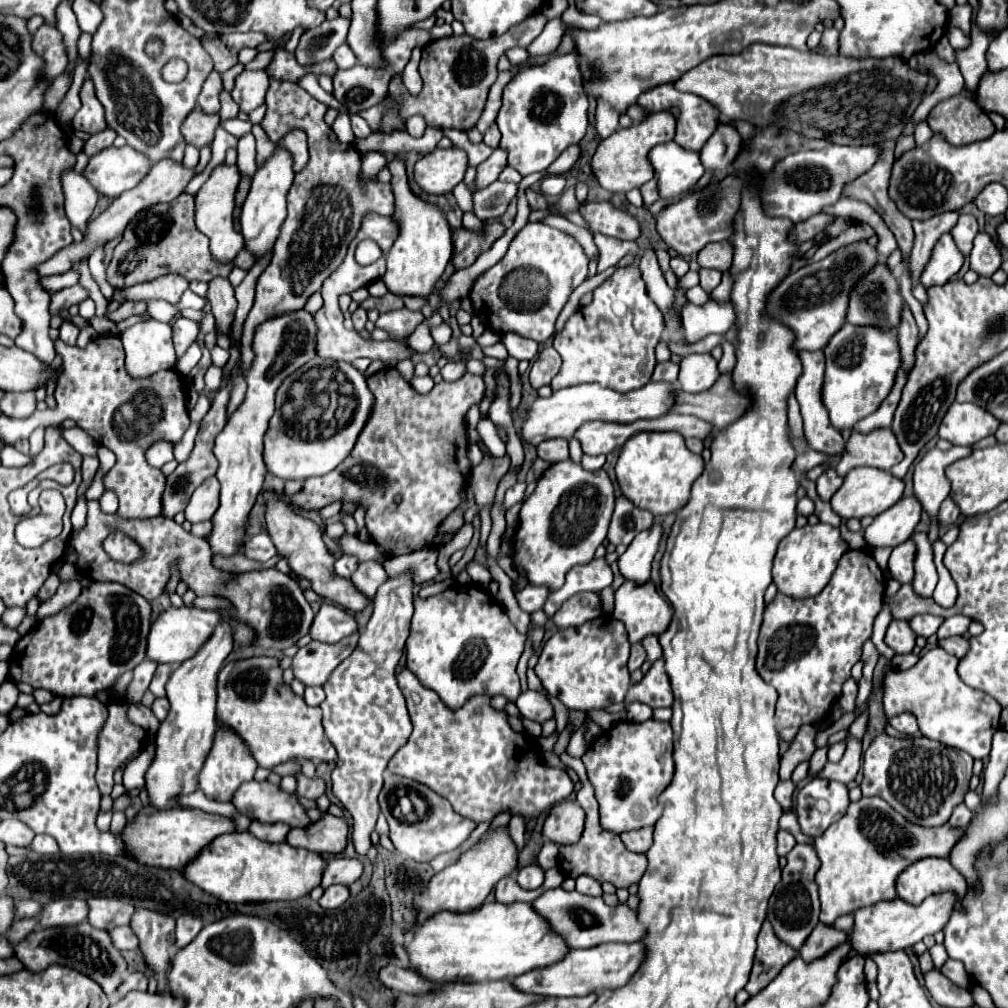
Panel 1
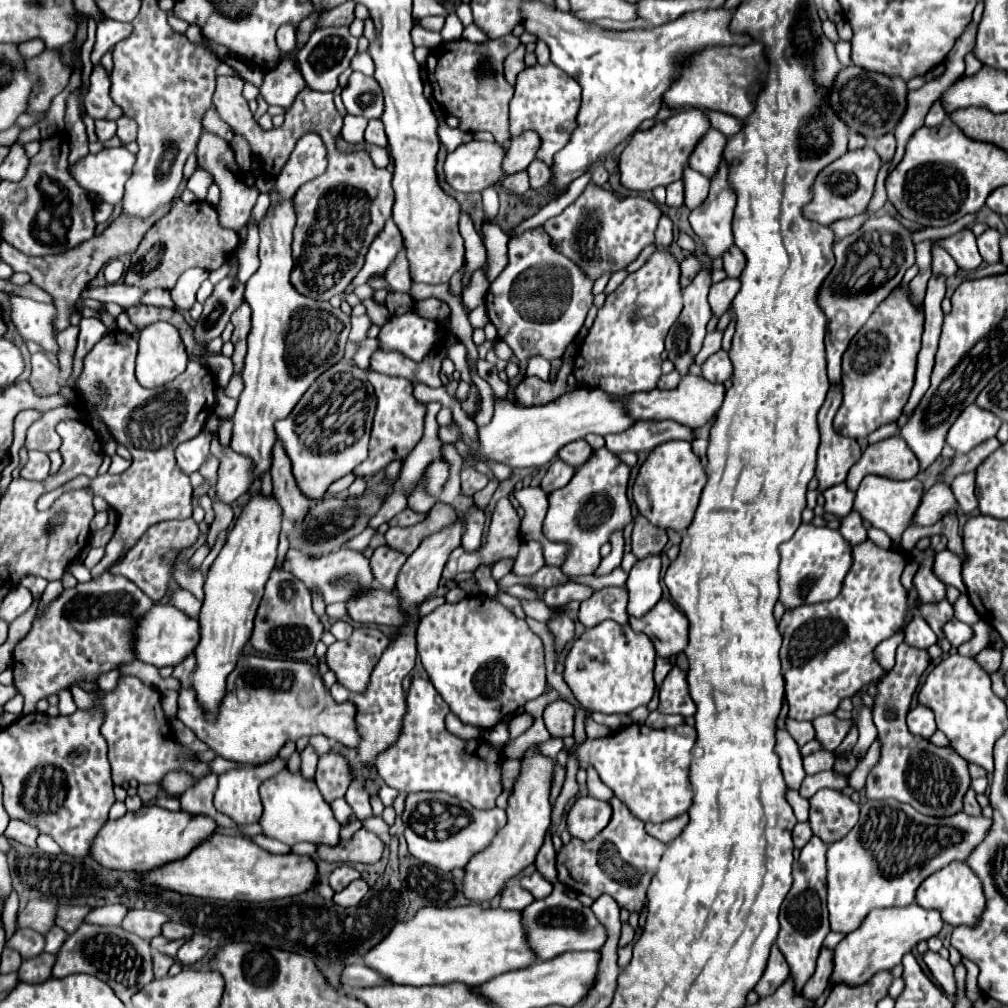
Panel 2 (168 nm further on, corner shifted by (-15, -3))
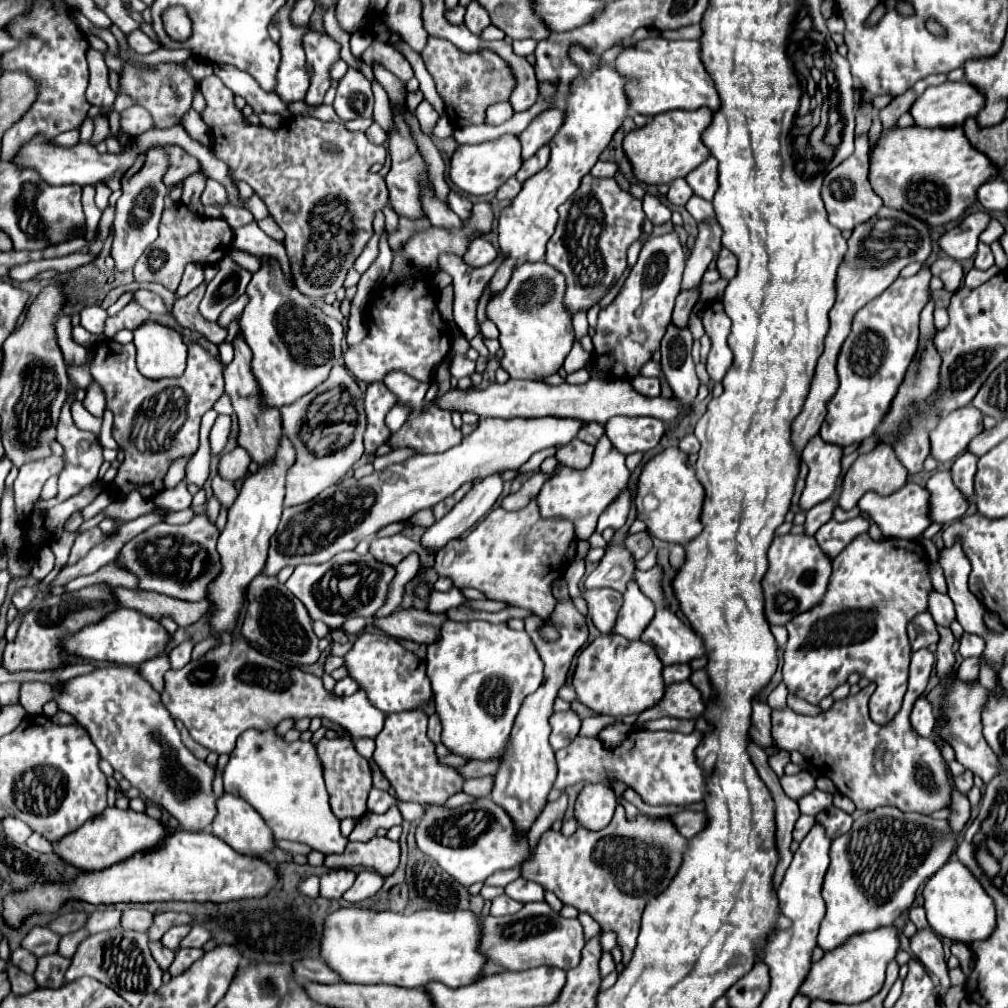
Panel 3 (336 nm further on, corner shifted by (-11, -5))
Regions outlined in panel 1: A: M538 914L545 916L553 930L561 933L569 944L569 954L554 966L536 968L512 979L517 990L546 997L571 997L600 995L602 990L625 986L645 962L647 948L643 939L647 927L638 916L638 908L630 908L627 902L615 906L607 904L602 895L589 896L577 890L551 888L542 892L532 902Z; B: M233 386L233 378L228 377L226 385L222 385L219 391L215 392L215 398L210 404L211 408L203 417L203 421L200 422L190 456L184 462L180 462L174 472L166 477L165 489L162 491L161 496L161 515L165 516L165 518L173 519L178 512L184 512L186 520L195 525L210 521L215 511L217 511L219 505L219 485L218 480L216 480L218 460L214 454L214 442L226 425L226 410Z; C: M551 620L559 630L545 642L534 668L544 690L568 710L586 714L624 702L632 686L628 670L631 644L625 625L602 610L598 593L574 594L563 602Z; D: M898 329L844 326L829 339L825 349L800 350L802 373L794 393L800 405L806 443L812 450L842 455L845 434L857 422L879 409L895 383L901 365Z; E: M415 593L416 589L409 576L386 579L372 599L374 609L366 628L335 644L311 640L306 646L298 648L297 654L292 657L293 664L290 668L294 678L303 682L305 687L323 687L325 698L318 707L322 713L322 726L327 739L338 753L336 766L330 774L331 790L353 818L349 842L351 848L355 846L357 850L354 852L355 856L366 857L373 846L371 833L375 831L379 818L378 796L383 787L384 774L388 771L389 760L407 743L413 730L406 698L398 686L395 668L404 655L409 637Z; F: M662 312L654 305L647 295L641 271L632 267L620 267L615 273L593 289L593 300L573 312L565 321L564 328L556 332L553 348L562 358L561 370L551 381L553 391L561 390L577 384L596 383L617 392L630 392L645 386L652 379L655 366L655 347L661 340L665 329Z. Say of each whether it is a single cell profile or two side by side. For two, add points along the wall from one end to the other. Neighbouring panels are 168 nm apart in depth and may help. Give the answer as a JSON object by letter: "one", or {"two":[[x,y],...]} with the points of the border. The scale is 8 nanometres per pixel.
{"A":{"two":[[642,940],[606,942],[592,947],[570,949]]},"B":{"two":[[215,477],[209,477],[191,494],[184,507],[184,511]]},"C":{"two":[[603,613],[580,625],[571,625],[559,629]]},"D":{"two":[[824,349],[825,366],[820,388],[820,399],[829,421],[844,432]]},"E":{"two":[[359,632],[356,646],[328,676],[322,684],[323,686]]},"F":"one"}

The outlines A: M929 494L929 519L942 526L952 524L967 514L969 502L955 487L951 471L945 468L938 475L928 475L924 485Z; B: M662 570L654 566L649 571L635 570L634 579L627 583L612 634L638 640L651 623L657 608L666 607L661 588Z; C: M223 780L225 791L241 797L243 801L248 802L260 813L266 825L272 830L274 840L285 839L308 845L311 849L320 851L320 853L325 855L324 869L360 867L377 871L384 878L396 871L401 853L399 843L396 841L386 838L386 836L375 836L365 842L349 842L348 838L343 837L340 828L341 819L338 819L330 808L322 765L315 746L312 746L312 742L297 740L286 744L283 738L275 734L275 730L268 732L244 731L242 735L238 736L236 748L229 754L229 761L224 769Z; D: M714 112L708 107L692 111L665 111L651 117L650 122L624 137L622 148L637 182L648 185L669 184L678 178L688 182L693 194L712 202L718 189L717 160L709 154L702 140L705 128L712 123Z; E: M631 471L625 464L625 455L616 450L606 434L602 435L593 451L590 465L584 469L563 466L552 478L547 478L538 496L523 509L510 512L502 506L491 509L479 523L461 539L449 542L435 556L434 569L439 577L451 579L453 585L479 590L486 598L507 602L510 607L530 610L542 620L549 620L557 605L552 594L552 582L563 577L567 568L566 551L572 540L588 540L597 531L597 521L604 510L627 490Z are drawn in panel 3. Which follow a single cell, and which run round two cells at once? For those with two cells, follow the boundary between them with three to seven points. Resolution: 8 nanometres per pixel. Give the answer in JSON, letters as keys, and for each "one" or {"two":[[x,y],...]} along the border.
{"A":"one","B":{"two":[[633,579],[644,593],[657,607]]},"C":{"two":[[348,841],[341,852],[328,853],[325,856]]},"D":{"two":[[709,154],[694,169],[682,177]]},"E":{"two":[[535,499],[539,514],[543,518],[559,517],[567,519],[571,523],[575,537]]}}

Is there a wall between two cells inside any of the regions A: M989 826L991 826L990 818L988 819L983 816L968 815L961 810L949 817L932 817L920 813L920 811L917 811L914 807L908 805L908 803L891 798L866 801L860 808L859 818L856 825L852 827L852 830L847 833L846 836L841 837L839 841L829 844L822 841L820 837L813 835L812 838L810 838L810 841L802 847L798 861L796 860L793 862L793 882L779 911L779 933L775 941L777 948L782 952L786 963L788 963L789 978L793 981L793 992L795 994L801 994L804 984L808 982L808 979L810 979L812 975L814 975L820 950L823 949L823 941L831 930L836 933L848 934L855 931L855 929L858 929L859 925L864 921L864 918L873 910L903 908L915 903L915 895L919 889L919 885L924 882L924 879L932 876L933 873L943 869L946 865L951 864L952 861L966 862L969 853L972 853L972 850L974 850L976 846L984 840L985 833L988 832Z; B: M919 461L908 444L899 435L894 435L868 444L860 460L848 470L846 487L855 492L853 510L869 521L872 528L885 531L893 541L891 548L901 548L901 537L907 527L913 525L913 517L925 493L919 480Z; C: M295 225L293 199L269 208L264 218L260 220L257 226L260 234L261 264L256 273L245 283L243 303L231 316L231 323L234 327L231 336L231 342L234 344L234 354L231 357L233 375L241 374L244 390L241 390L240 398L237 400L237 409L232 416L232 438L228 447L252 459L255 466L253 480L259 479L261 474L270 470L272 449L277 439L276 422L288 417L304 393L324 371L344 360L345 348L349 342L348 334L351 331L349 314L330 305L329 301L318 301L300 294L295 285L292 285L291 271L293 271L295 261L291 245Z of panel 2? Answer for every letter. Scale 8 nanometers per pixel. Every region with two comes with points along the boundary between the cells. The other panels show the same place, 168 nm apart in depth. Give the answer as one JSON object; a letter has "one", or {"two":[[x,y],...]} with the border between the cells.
{"A":{"two":[[829,844],[826,852],[826,907],[830,930]]},"B":{"two":[[917,477],[894,480],[877,474],[868,474],[854,491]]},"C":{"two":[[243,302],[250,310],[250,329],[246,337],[241,373]]}}

